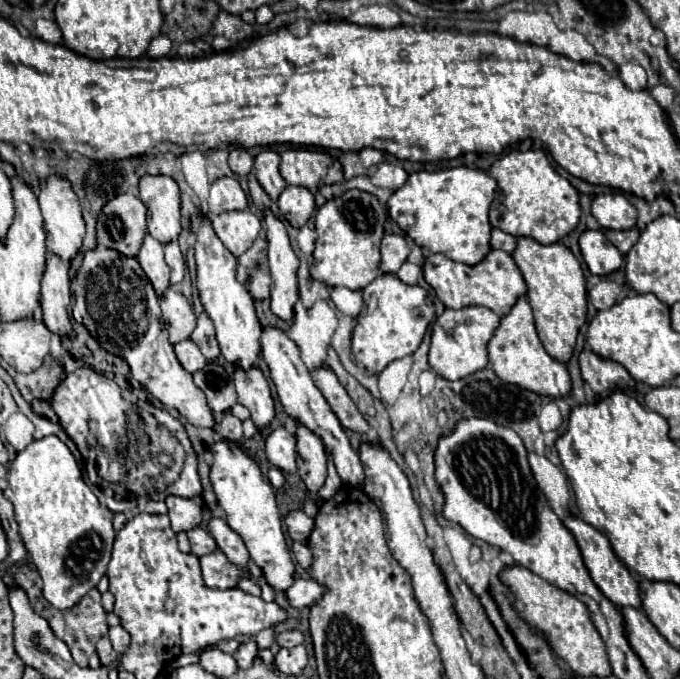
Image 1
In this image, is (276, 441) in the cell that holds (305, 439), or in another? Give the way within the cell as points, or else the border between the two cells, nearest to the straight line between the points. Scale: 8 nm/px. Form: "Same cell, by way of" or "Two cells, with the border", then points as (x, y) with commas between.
Two cells, with the border (296, 422), (296, 433), (294, 433), (294, 437), (296, 438), (297, 472)

